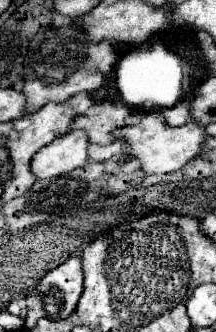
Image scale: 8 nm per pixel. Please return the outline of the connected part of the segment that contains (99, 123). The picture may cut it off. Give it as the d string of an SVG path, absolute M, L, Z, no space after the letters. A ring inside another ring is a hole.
M104 100L94 104L86 114L76 118L74 128L82 128L88 132L90 142L94 144L110 144L116 140L116 130L126 126L126 120L132 116L132 108L124 102Z

